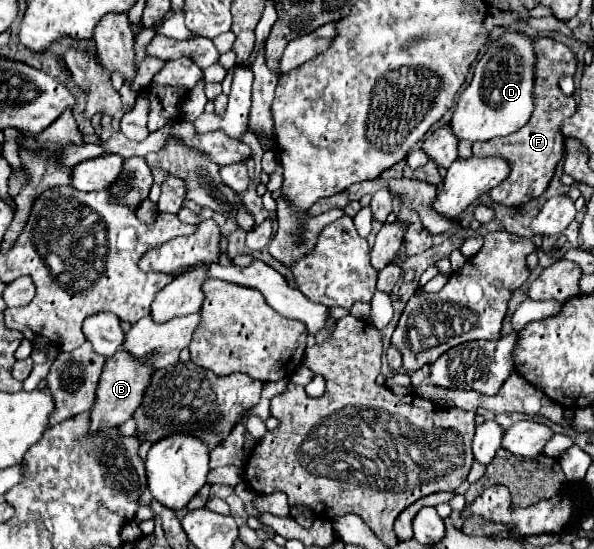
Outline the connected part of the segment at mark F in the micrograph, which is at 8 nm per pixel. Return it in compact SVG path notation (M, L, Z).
M537 38L535 48L539 48L539 68L537 68L537 80L535 80L535 112L531 120L519 130L509 136L491 138L487 142L475 142L473 154L475 156L503 156L505 160L511 160L511 176L503 180L497 188L489 192L493 202L505 204L505 206L519 206L525 204L531 198L537 198L545 192L557 162L563 156L565 136L561 132L561 126L565 120L569 120L577 104L573 96L565 96L559 88L559 80L563 76L575 76L577 70L577 56L571 52L569 46L563 42L557 42L553 38Z

